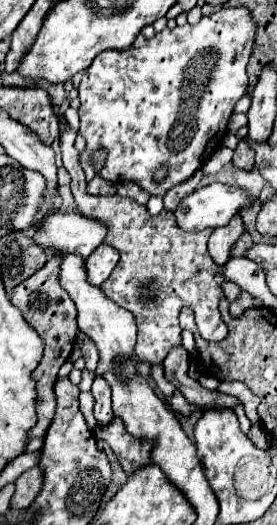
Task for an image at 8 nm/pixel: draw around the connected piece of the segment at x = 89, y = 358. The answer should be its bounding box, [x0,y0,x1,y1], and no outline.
[77,333,99,373]

